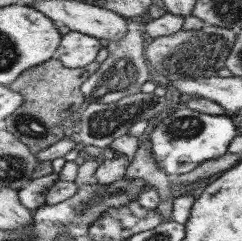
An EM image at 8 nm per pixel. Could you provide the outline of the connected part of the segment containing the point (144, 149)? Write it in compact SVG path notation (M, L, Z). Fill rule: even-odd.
M148 137L136 147L134 157L132 157L128 167L126 167L123 176L126 179L140 179L154 186L160 201L165 201L171 196L171 193L168 191L171 176L154 162L152 146L150 146Z

